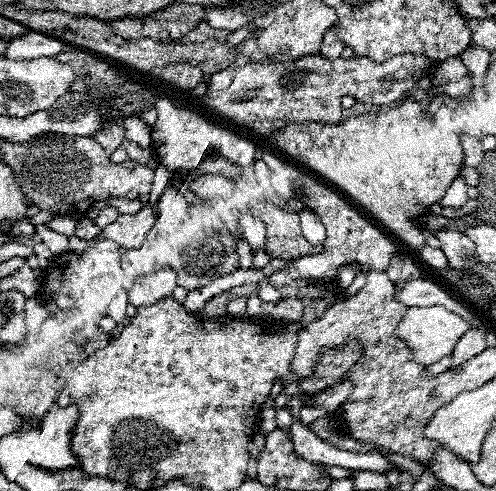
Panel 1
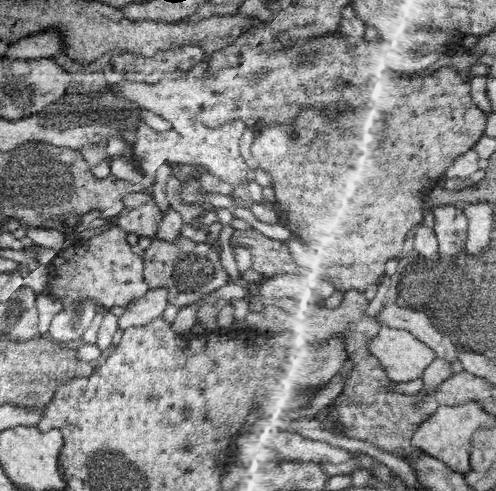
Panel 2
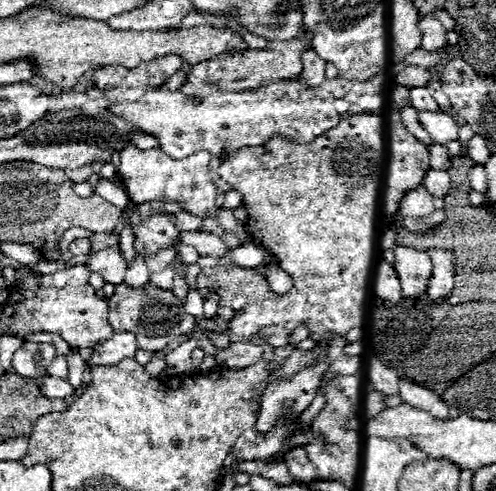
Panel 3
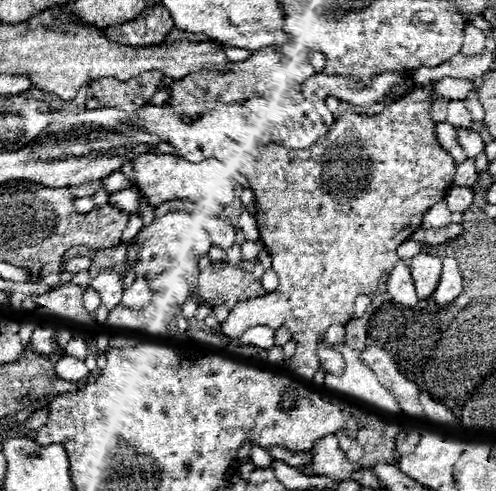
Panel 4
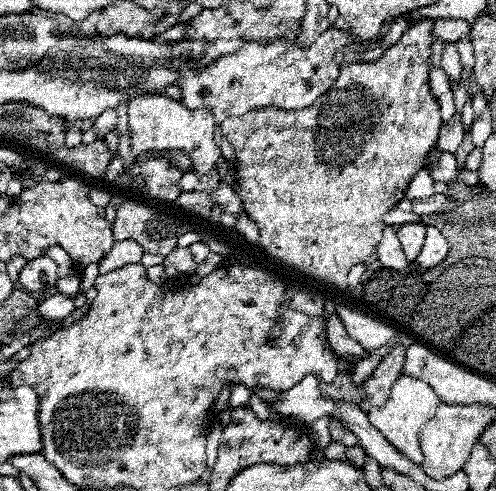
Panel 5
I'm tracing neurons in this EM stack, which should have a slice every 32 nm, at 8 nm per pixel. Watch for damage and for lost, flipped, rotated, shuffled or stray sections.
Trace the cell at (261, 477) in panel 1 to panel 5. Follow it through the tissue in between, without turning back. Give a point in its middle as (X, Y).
(243, 443)

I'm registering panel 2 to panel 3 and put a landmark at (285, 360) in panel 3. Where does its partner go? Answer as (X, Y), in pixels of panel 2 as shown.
(314, 318)

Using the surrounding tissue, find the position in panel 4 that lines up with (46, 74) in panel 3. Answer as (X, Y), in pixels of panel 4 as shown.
(48, 83)

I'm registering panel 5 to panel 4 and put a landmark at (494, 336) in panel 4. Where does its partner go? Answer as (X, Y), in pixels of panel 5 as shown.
(481, 287)

